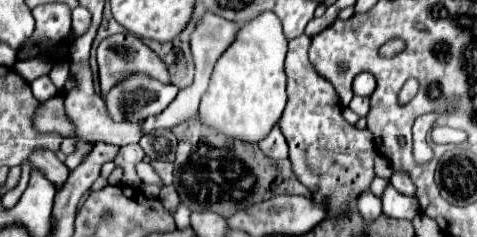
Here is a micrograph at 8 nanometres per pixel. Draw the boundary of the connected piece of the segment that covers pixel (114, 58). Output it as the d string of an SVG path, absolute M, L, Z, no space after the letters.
M116 34L108 36L98 46L98 72L102 96L124 76L132 72L144 72L152 78L158 78L164 84L170 84L166 64L138 38Z

